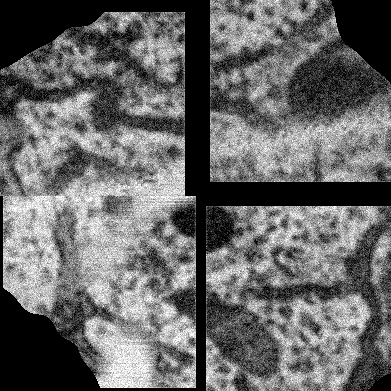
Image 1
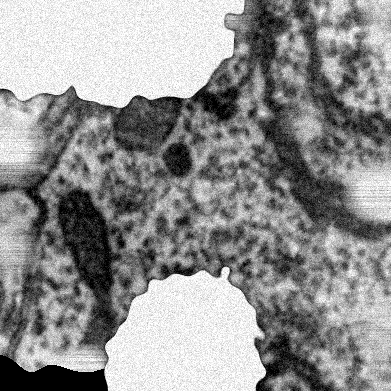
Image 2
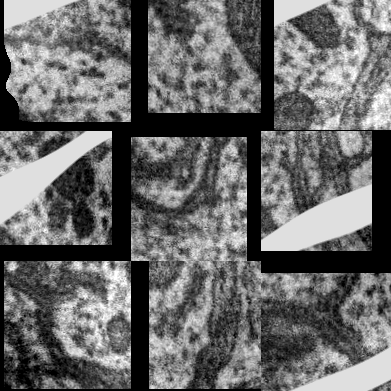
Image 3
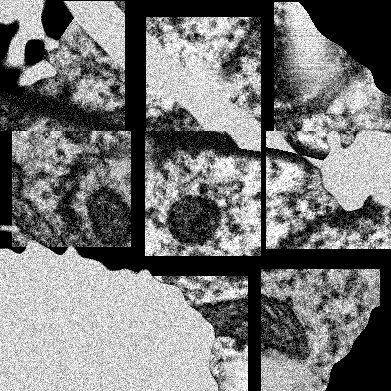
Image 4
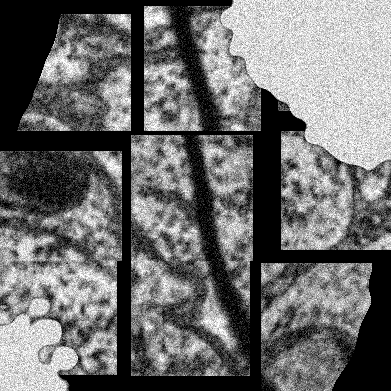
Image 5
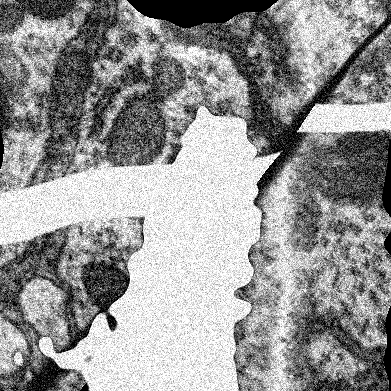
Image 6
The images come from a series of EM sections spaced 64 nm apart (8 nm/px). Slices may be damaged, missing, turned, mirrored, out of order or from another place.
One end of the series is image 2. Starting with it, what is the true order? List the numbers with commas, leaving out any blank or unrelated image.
2, 6, 3, 4, 1, 5

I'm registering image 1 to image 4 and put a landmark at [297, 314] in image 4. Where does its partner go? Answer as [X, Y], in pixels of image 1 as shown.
[284, 355]

